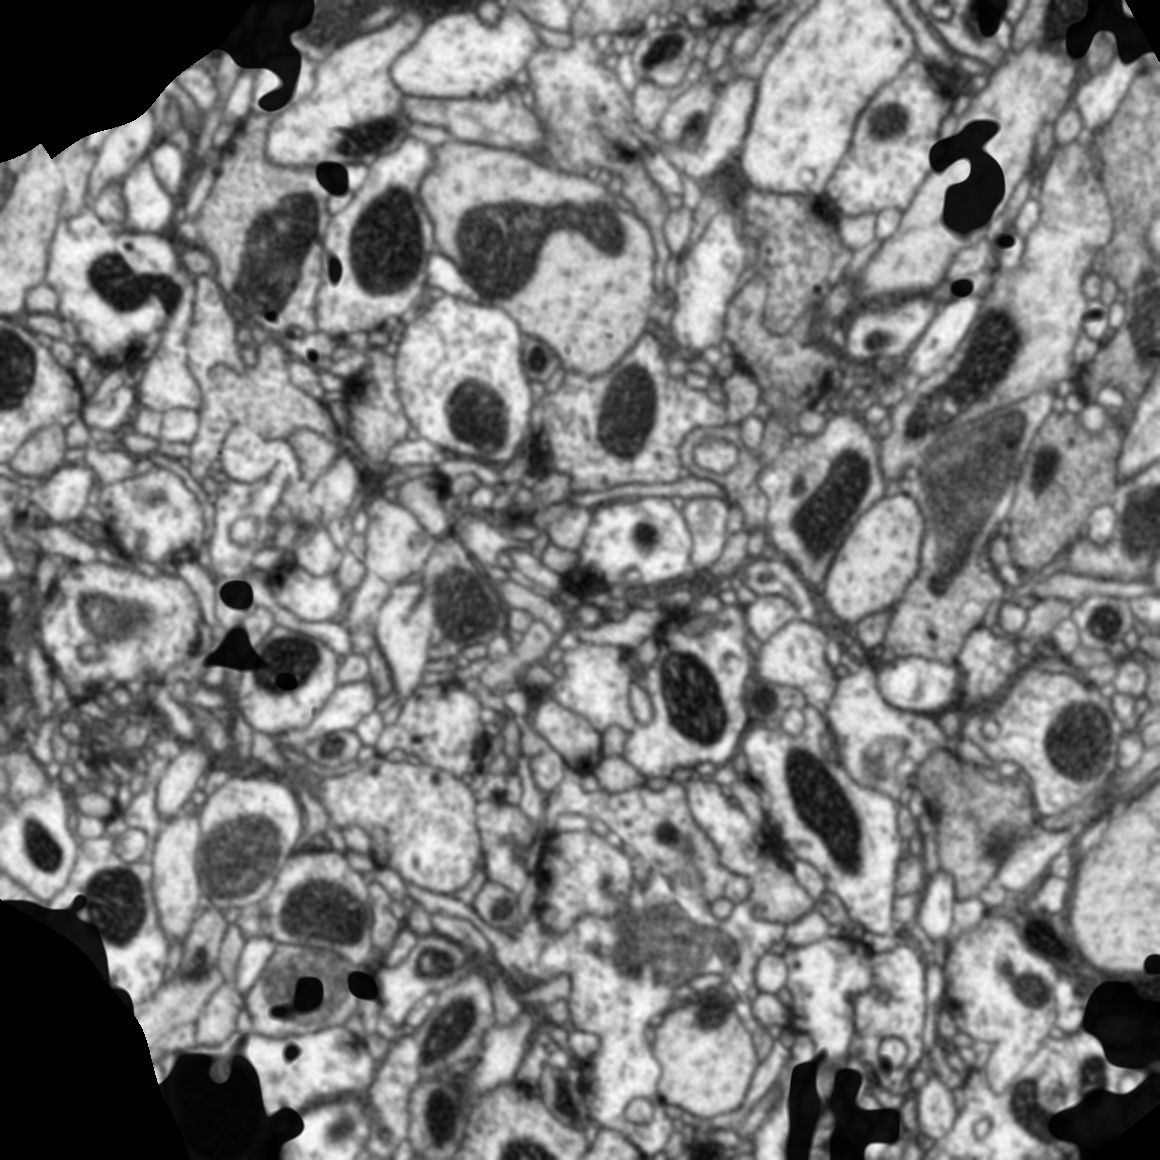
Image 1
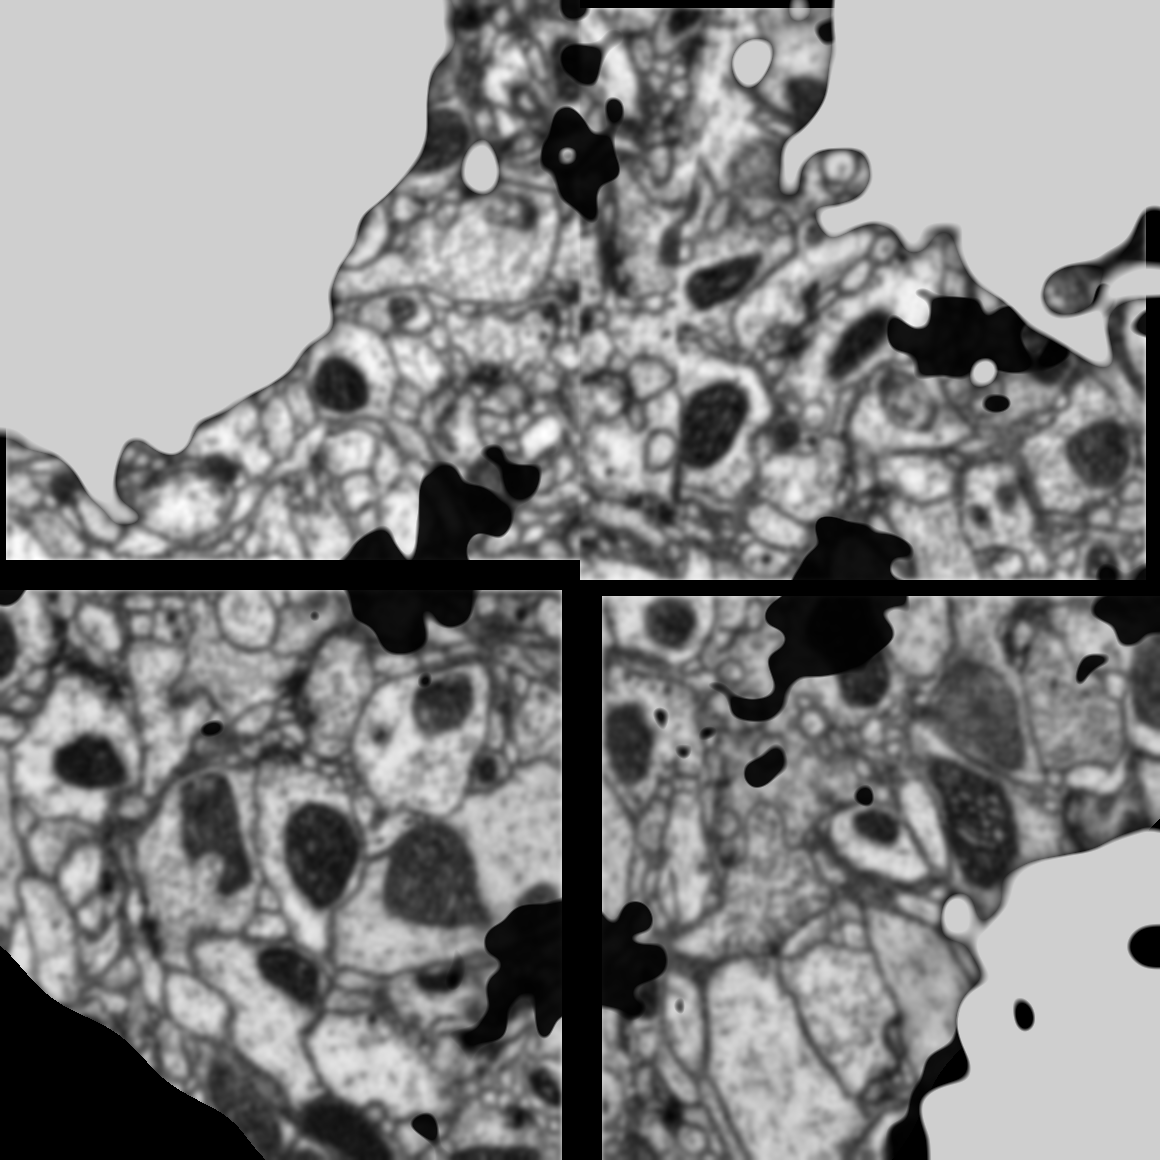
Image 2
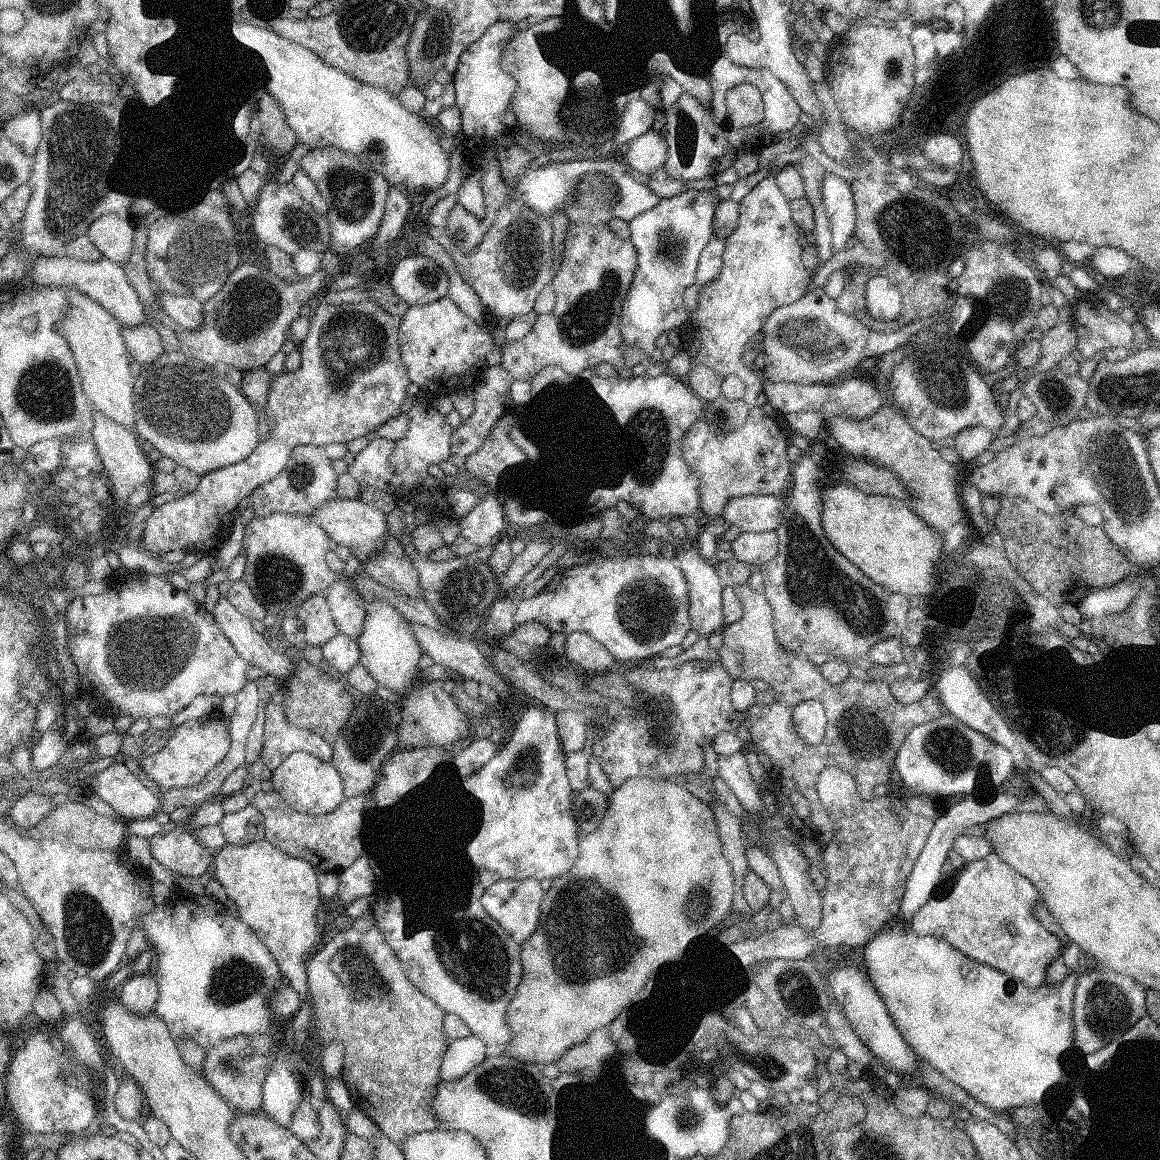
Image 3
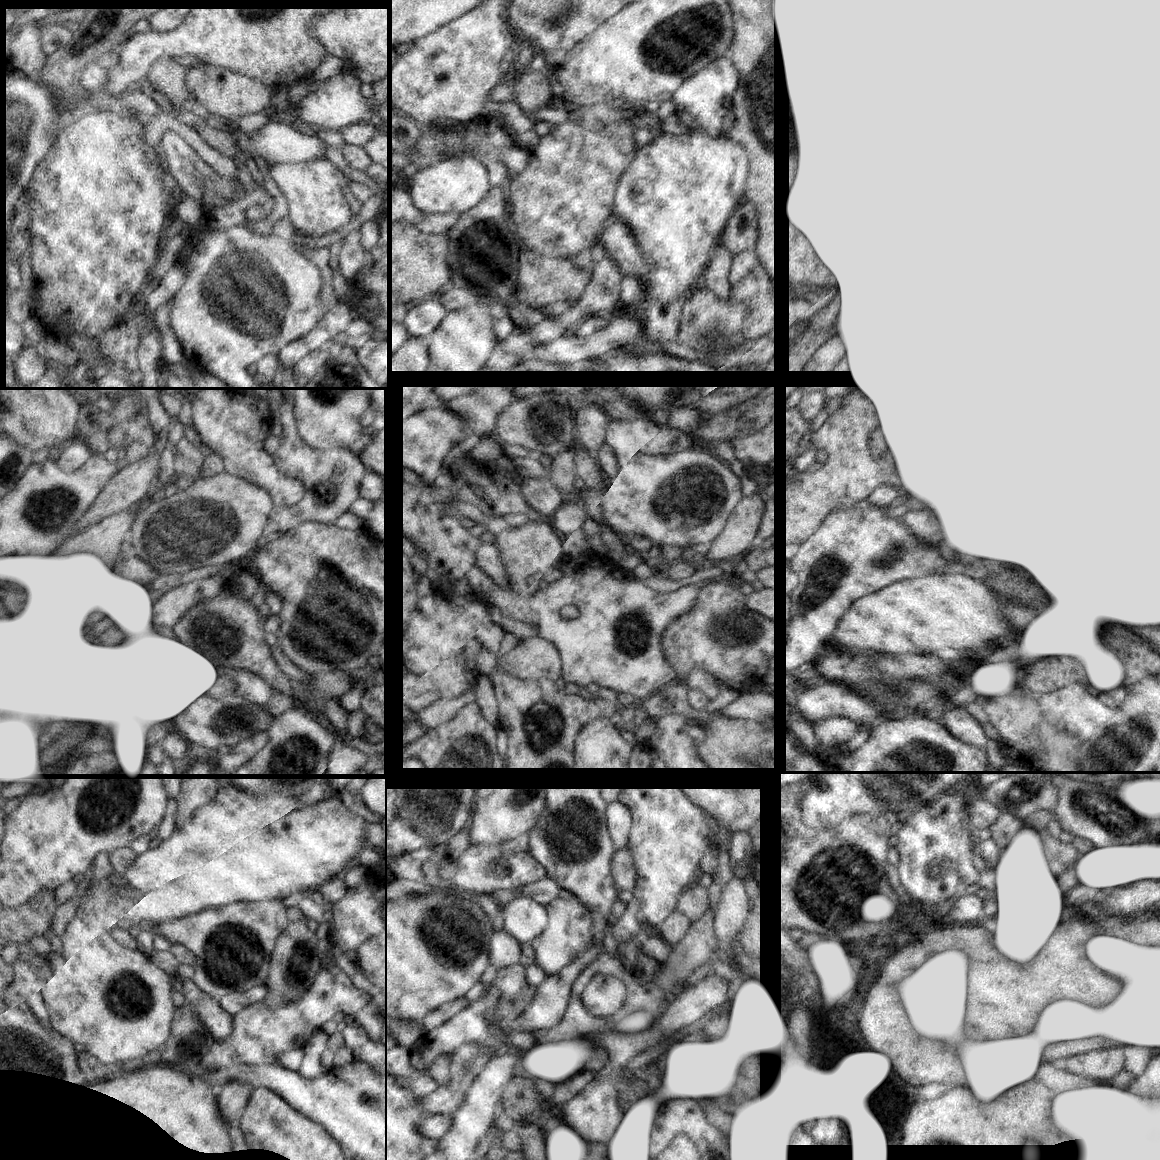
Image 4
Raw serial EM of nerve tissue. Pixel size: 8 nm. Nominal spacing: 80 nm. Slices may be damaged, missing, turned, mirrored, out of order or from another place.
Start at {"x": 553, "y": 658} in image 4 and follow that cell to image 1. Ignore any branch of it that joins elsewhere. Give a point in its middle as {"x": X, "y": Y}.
{"x": 614, "y": 774}

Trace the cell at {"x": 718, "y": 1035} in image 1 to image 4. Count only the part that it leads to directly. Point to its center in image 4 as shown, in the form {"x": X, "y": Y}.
{"x": 427, "y": 949}

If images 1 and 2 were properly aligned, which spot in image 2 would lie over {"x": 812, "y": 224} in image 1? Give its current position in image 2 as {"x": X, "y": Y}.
{"x": 780, "y": 922}

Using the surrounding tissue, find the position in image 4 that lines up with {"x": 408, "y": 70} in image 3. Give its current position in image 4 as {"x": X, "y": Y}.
{"x": 283, "y": 919}

